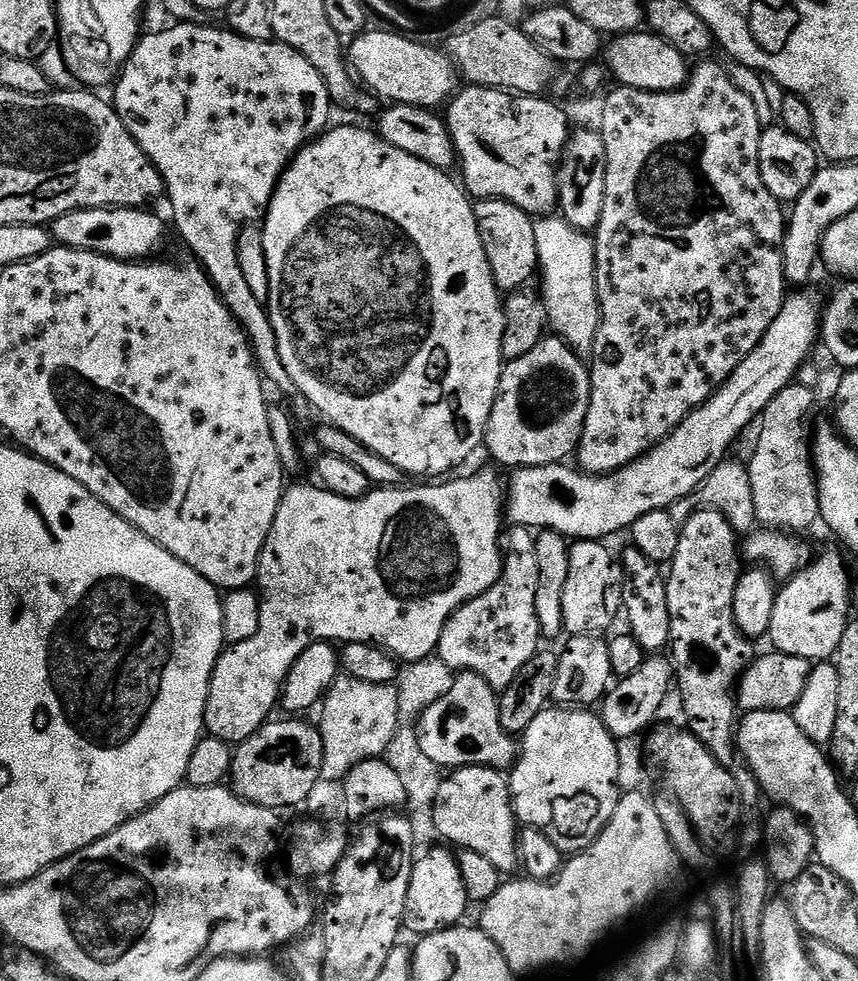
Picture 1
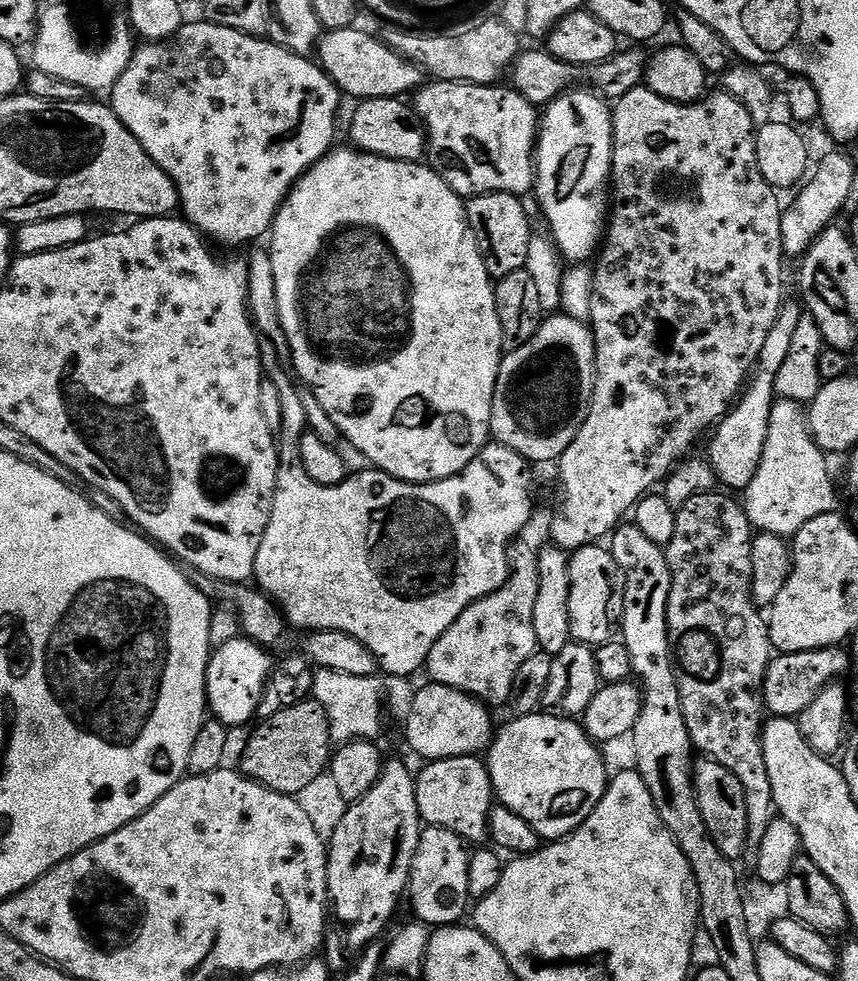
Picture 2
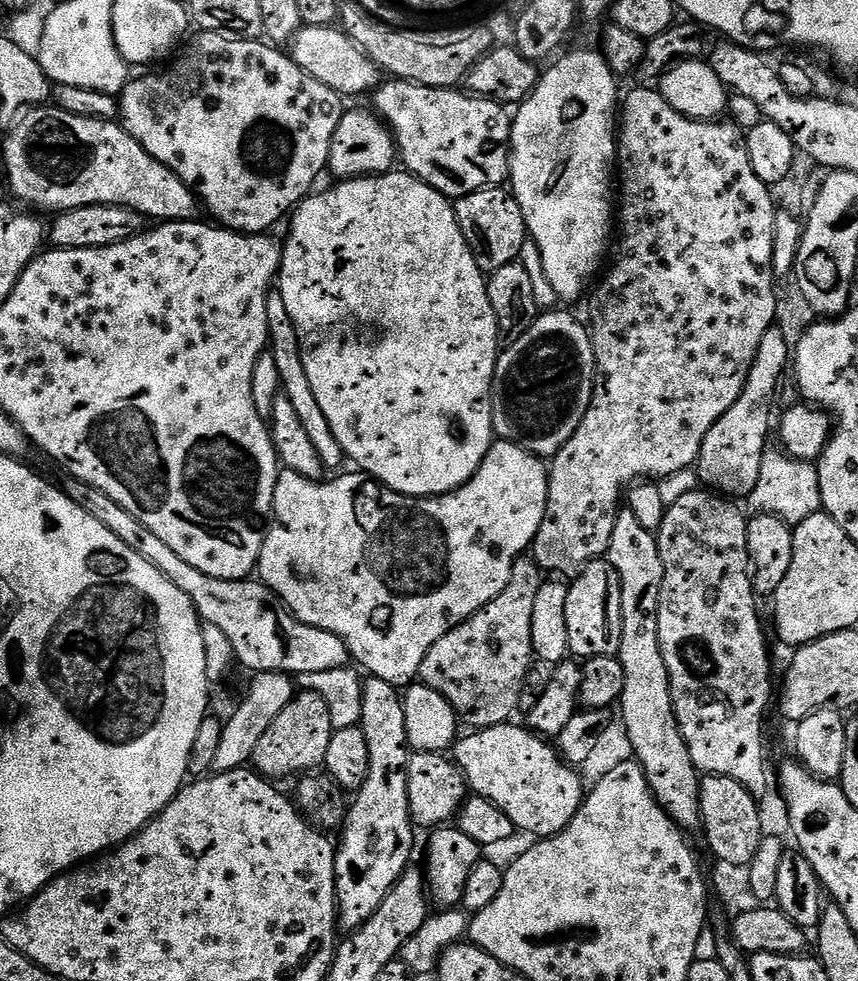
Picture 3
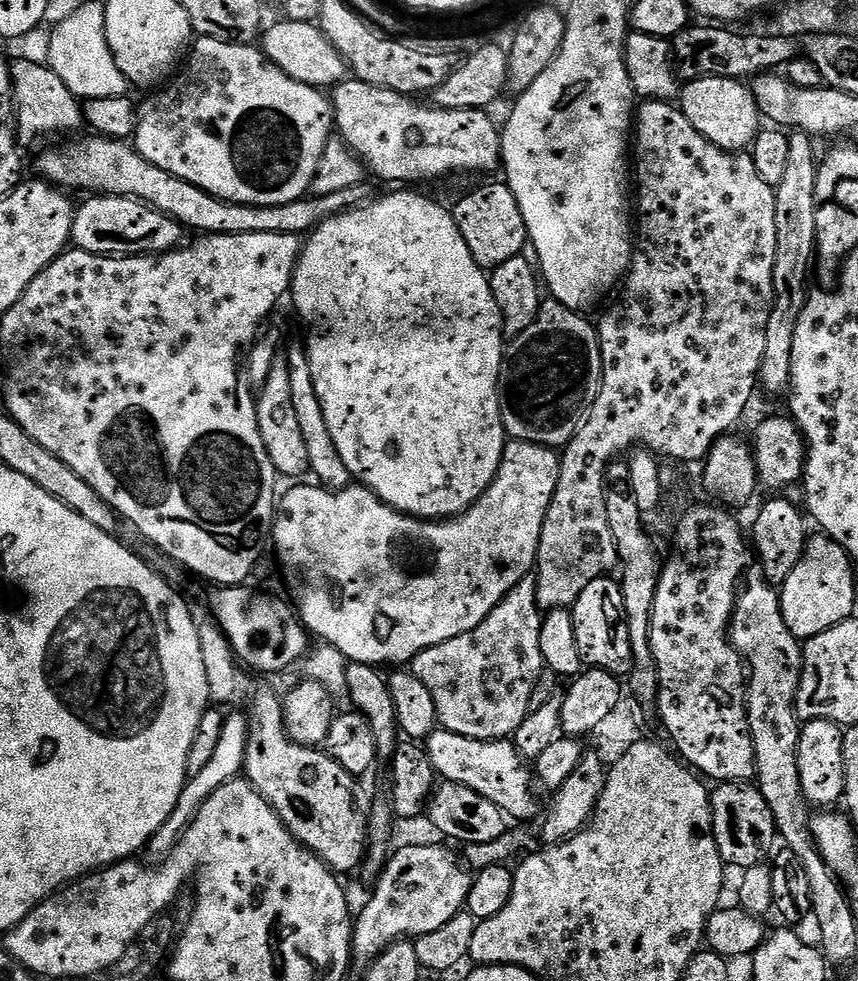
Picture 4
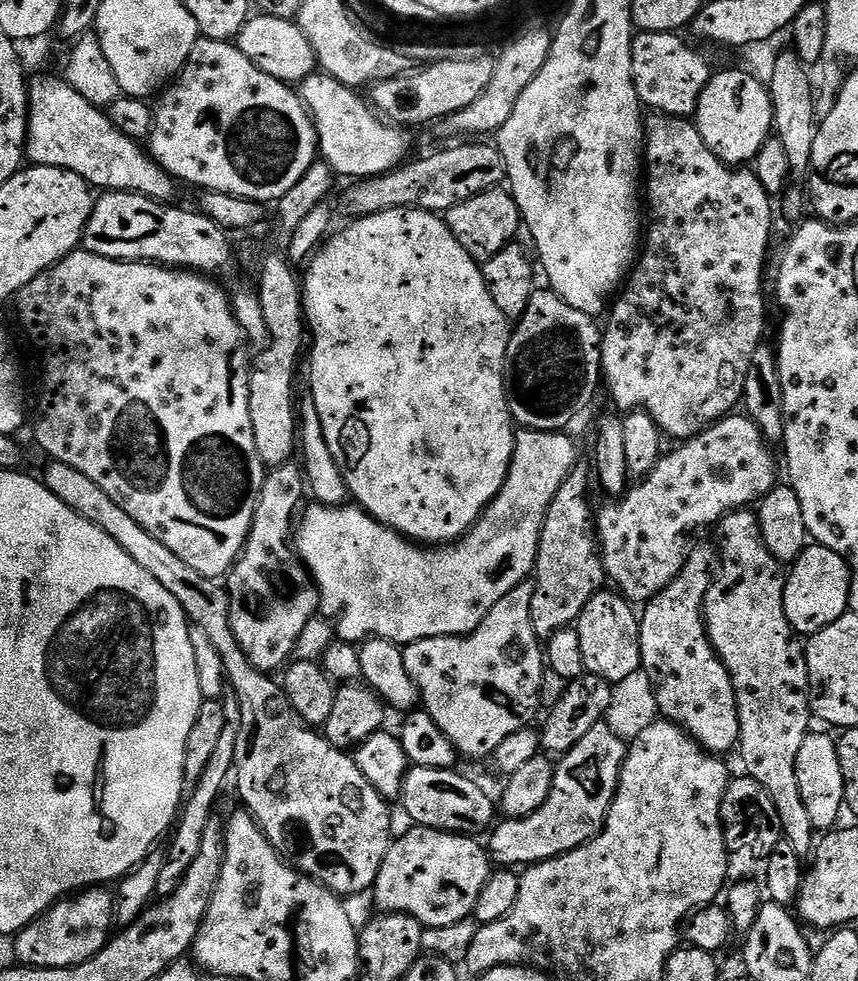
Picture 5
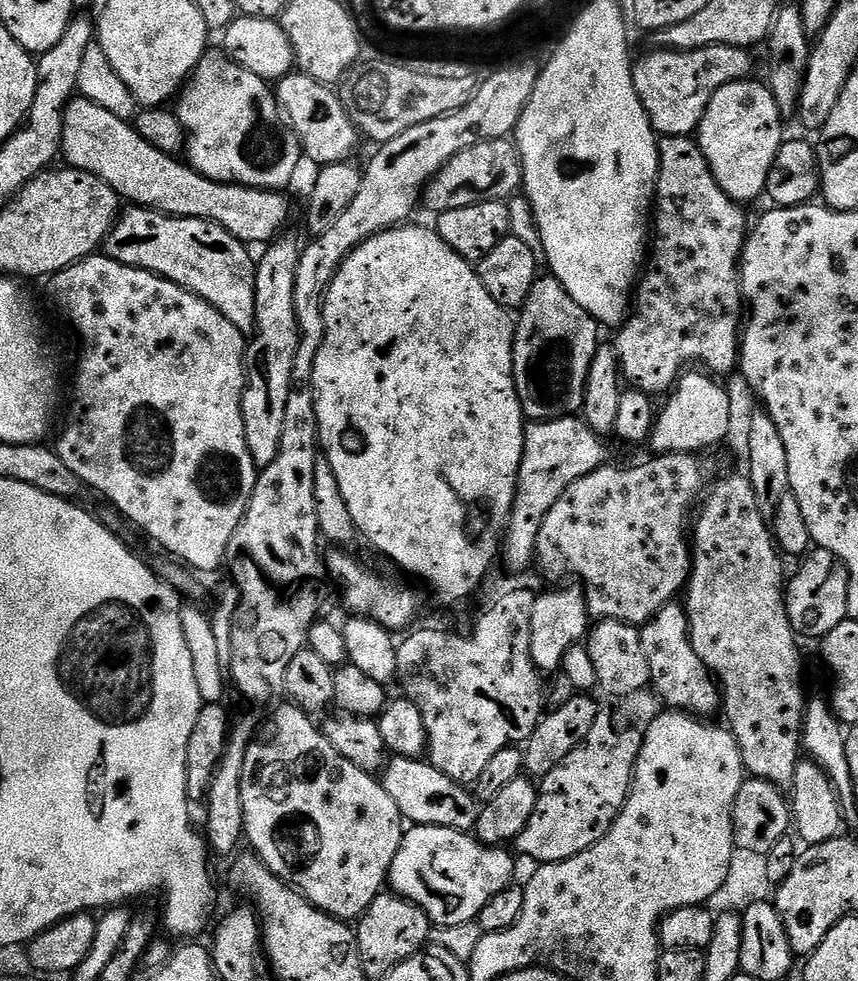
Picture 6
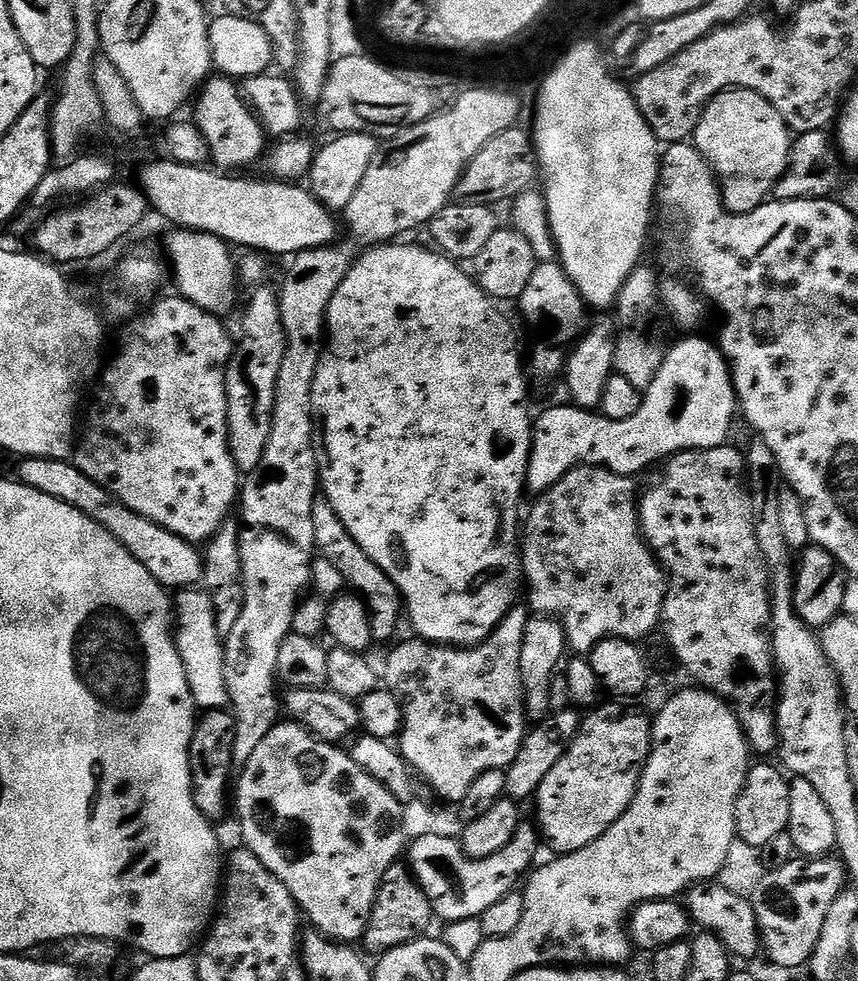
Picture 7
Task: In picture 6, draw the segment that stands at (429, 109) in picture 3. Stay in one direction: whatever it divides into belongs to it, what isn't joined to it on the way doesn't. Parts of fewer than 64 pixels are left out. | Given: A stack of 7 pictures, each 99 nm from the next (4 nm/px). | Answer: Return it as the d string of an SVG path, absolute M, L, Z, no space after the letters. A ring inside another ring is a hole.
M293 70L287 76L275 81L274 91L276 100L280 103L280 111L286 117L292 129L296 132L296 137L300 139L300 146L305 157L308 156L316 163L316 166L325 164L343 164L349 159L348 156L356 148L358 133L352 124L352 119L346 114L342 106L339 95L329 85L320 84L314 78L310 78L304 72Z

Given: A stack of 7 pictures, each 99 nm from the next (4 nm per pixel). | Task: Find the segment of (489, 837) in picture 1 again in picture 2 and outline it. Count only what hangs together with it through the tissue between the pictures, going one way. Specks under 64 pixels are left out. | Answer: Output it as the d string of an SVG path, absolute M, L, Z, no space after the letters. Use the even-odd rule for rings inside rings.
M455 756L433 760L415 773L416 805L420 819L429 828L454 830L465 842L488 840L488 816L494 807L494 793L480 756Z

